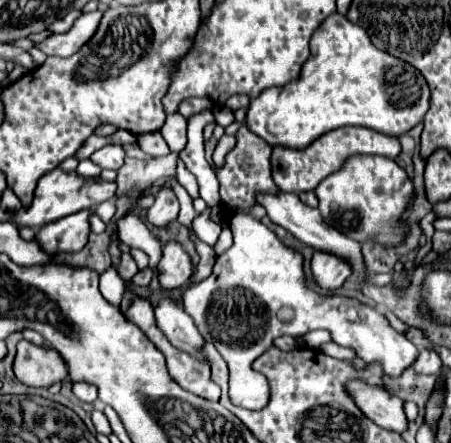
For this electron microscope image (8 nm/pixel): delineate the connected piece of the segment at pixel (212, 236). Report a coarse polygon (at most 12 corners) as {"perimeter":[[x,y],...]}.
{"perimeter":[[208,207],[192,221],[198,238],[208,245],[218,240],[222,227],[210,219]]}

